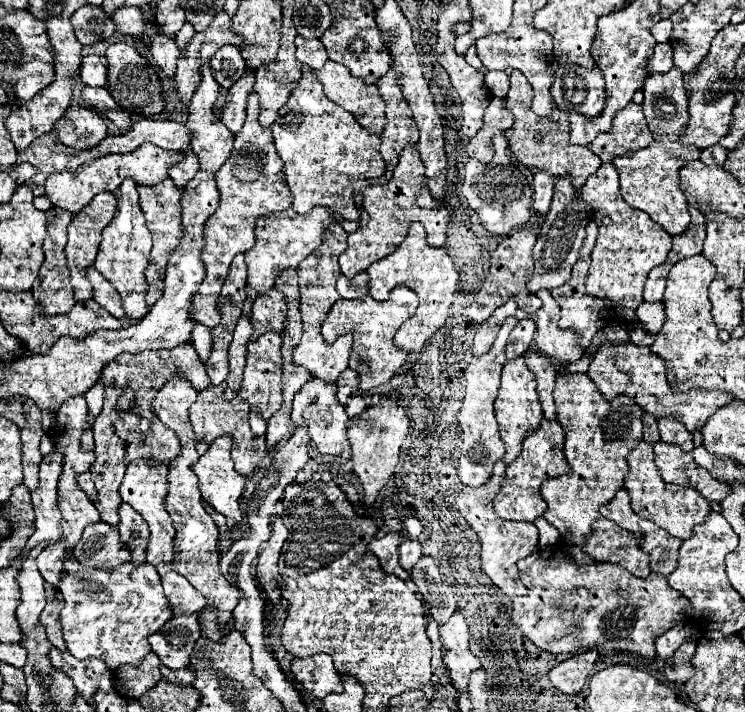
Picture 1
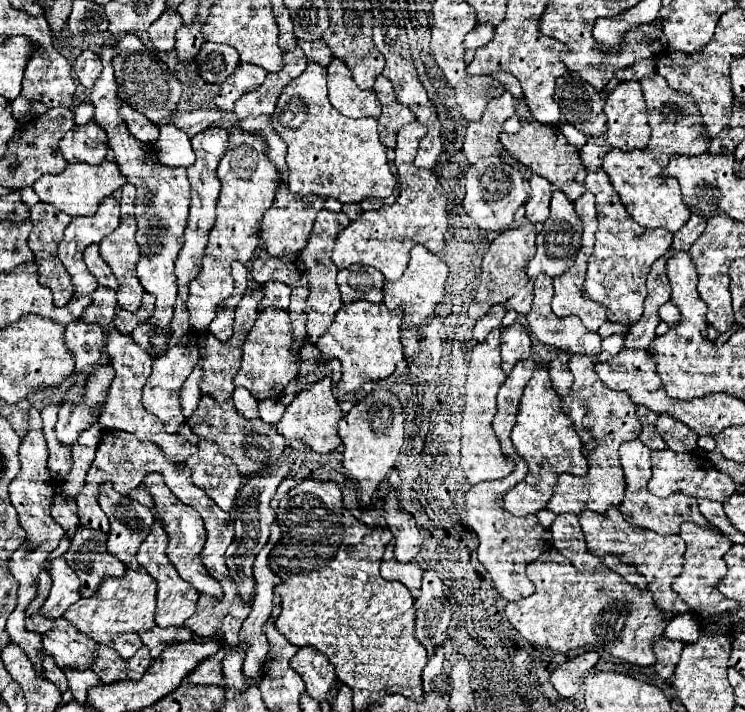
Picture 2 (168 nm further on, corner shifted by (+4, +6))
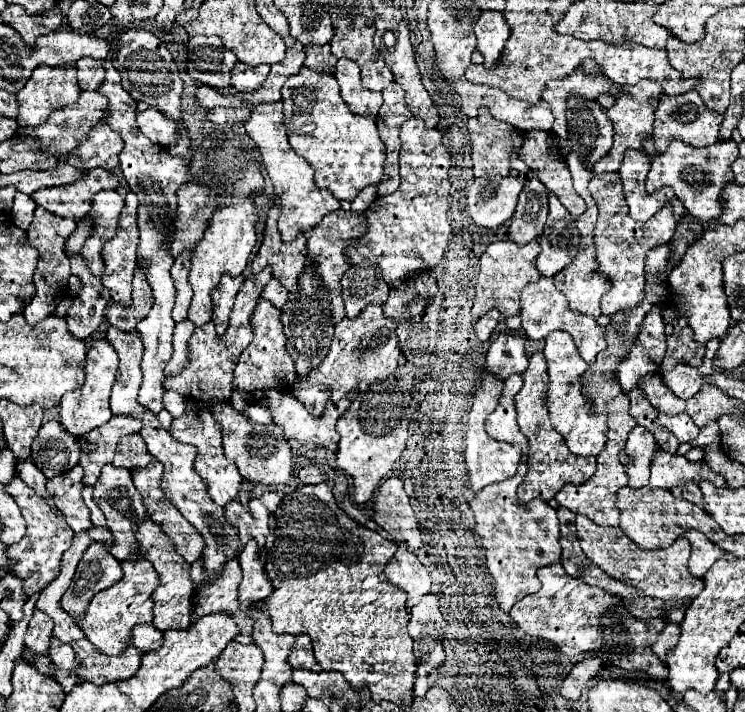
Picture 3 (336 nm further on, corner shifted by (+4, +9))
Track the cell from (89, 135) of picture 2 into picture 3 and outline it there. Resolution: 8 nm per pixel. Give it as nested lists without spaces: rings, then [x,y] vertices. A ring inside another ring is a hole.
[[[99,123],[89,139],[67,157],[67,163],[83,169],[101,167],[105,171],[115,171],[119,167],[119,151],[123,151],[121,135],[107,123]]]

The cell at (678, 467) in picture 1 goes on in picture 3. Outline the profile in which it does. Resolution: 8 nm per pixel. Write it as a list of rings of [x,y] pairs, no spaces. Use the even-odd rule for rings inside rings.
[[[657,449],[651,461],[651,481],[649,487],[661,487],[661,489],[671,489],[675,485],[683,483],[701,483],[701,481],[711,481],[715,487],[727,487],[725,479],[711,471],[705,461],[691,463],[681,455],[671,455],[667,451]]]

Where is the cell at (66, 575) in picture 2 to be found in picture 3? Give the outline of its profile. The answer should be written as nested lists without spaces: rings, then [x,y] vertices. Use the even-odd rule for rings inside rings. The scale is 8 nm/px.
[[[35,611],[25,633],[25,647],[31,647],[35,655],[49,655],[51,631],[53,631],[51,617],[45,615],[43,611]]]

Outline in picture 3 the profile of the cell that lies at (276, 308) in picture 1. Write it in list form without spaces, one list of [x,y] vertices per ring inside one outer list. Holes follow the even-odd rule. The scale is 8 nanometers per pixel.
[[[271,279],[271,281],[267,283],[267,287],[263,289],[261,297],[267,299],[267,301],[271,301],[277,309],[281,309],[281,307],[287,303],[287,299],[289,299],[289,291],[281,285],[279,279]]]

